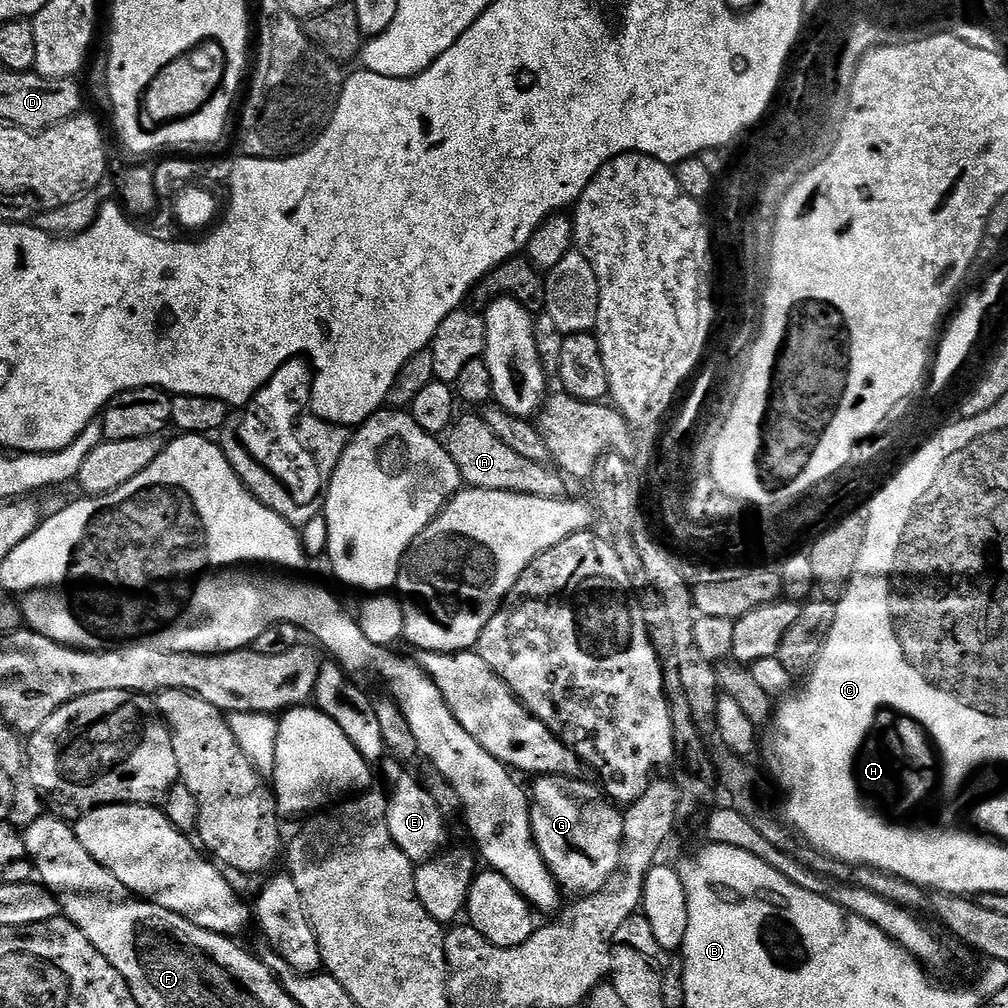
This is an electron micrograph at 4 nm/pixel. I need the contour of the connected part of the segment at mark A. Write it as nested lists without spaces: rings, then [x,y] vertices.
[[[480,414],[457,415],[448,427],[442,443],[450,458],[454,458],[454,466],[458,466],[461,481],[469,488],[521,492],[527,496],[541,496],[551,500],[559,500],[567,493],[564,491],[567,490],[569,481],[563,472],[547,463],[530,462],[517,451],[510,450],[505,442],[495,436]]]

